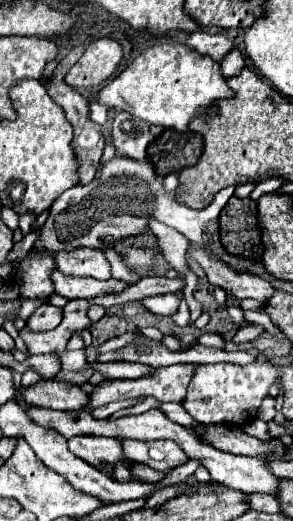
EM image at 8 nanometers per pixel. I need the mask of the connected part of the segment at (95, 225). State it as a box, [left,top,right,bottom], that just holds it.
[35,157,235,253]

